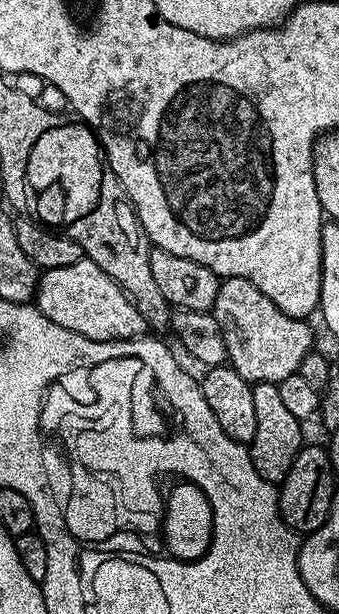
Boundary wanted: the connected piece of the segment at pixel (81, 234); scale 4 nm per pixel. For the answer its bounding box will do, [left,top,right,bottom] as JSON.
[56,144,172,334]

